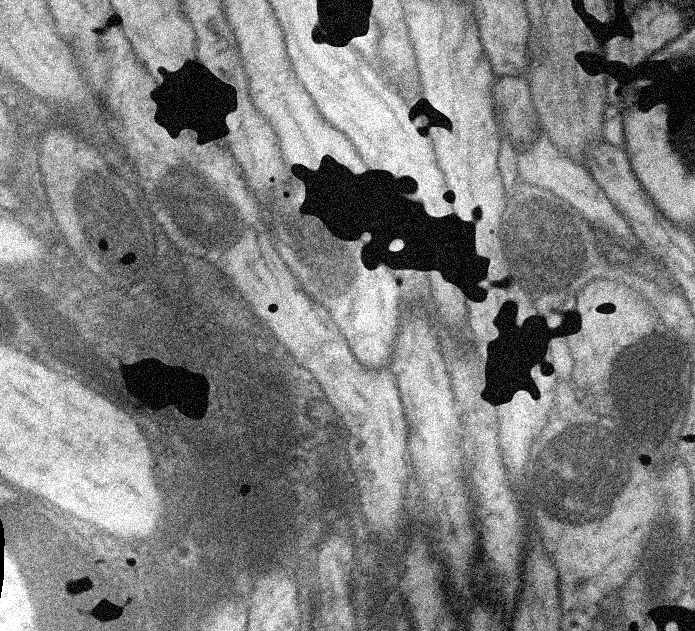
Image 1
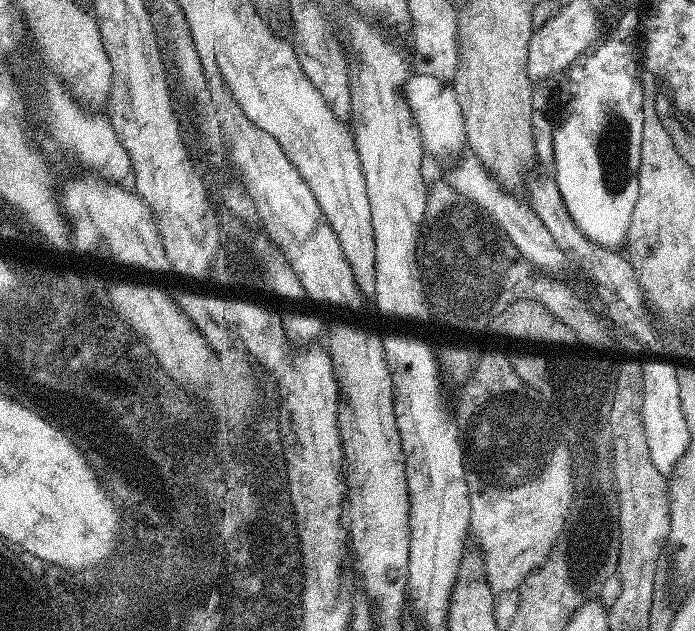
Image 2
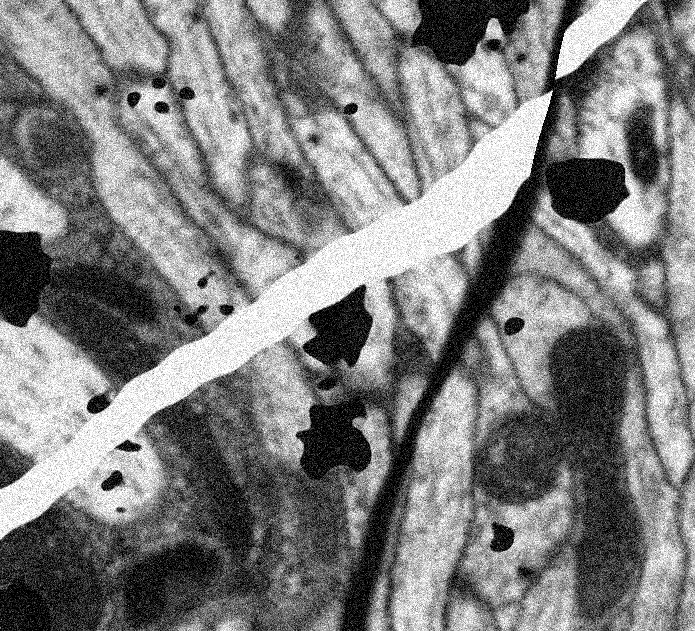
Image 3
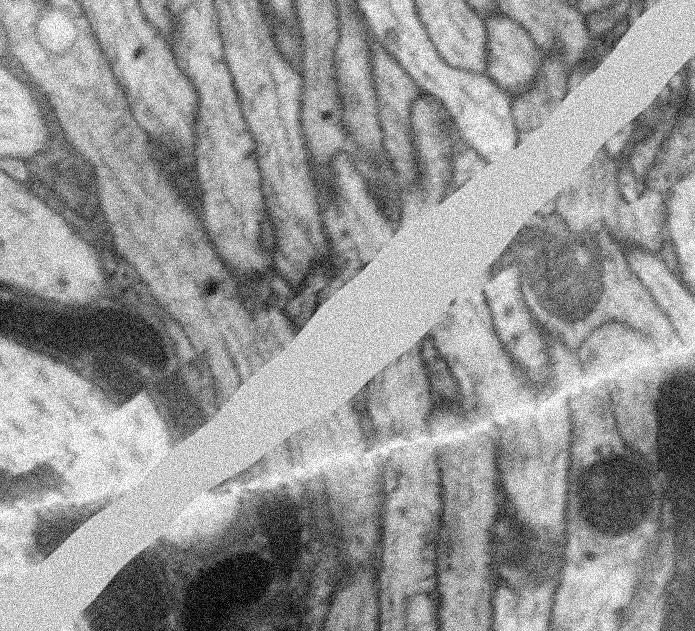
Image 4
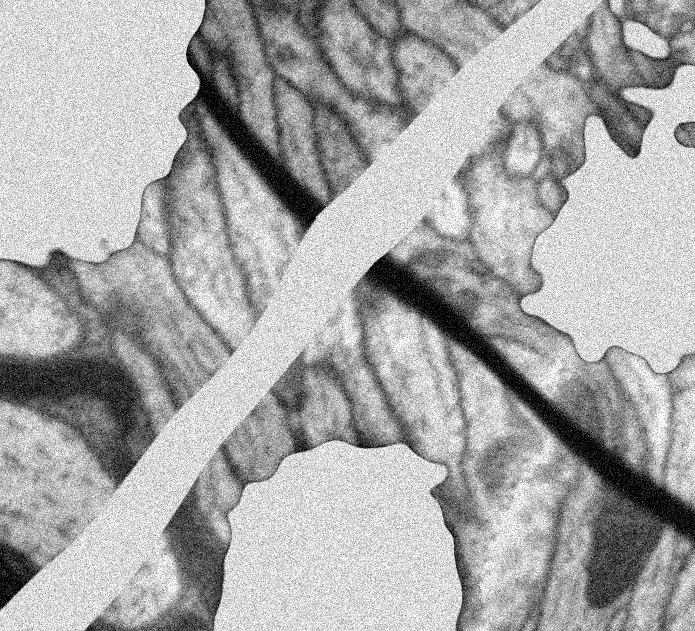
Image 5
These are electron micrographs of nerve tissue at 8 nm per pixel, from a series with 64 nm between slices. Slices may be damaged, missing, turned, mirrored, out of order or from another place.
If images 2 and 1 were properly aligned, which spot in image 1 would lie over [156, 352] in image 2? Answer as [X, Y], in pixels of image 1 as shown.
[228, 344]

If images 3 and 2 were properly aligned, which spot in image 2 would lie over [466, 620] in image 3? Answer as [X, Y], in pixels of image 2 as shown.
[473, 622]

